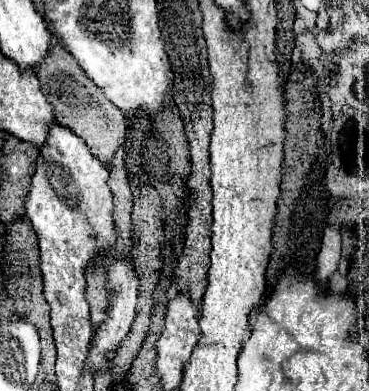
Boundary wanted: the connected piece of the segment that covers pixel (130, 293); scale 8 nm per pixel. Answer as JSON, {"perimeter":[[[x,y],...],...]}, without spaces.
{"perimeter":[[[106,257],[106,289],[108,289],[108,309],[106,309],[106,319],[100,323],[100,327],[94,329],[92,339],[90,339],[90,351],[86,357],[86,367],[82,373],[92,373],[96,375],[110,363],[110,355],[116,351],[116,347],[122,343],[122,339],[128,335],[130,325],[136,317],[136,297],[138,297],[138,275],[134,273],[132,265],[126,259],[116,259],[116,257]]]}

